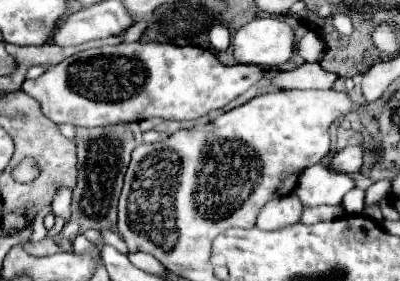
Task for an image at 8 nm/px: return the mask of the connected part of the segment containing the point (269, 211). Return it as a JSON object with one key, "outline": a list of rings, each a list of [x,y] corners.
{"outline":[[[295,192],[283,198],[275,198],[265,204],[263,212],[259,214],[257,226],[263,230],[281,230],[285,226],[293,226],[301,220],[303,206],[299,204],[299,198]]]}

